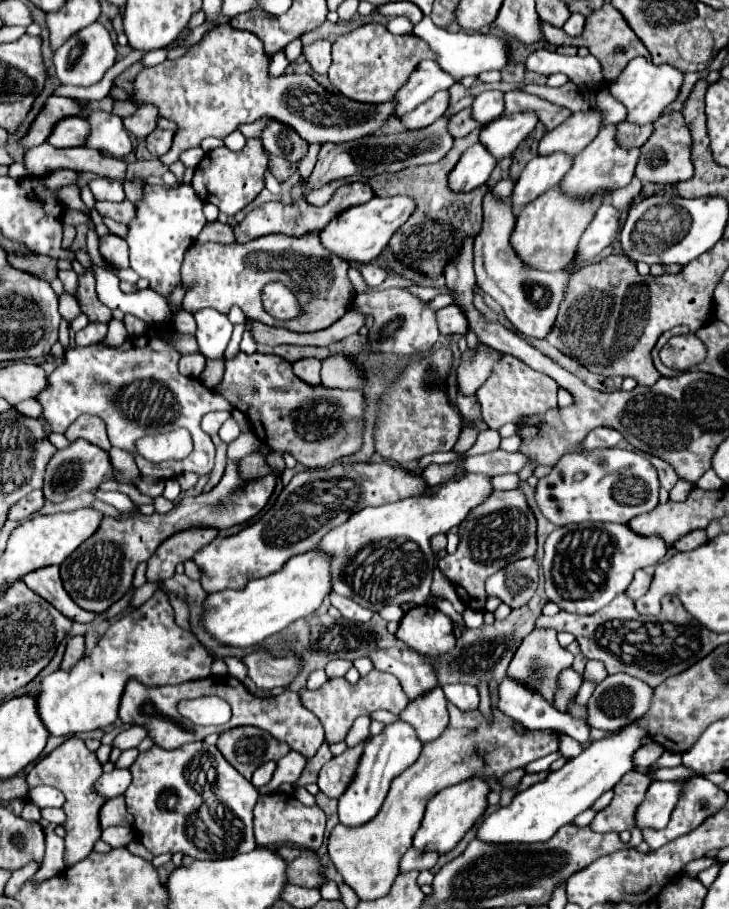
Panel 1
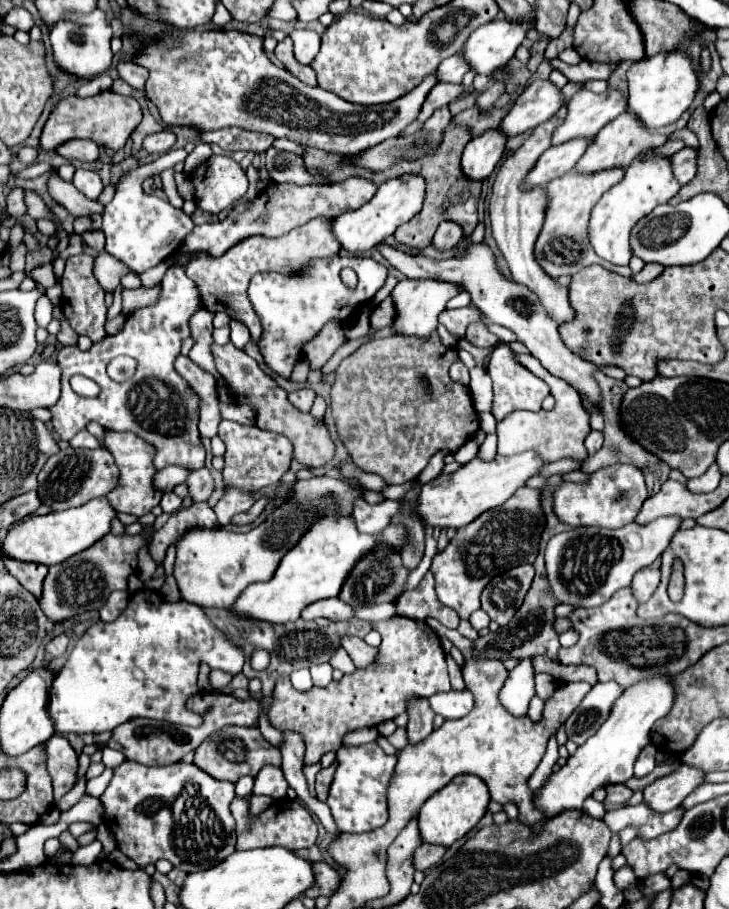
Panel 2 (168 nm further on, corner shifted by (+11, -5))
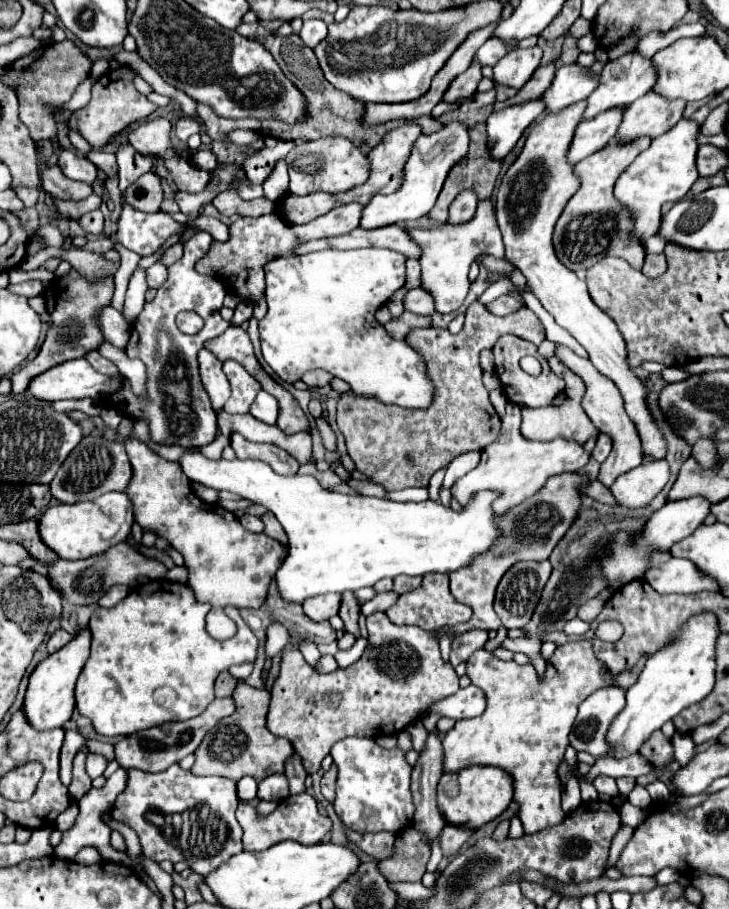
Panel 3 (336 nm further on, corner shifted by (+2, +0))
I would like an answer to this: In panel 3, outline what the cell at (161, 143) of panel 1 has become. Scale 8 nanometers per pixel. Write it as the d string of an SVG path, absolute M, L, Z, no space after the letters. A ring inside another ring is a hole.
M182 117L182 119L176 123L174 131L176 131L176 135L178 135L182 141L186 141L190 135L194 135L194 133L200 131L200 121L198 121L196 117Z

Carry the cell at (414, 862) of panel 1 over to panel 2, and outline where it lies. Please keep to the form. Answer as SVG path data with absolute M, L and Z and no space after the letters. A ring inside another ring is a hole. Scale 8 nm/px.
M421 844L421 848L417 848L415 856L413 856L413 866L415 870L425 872L427 868L435 866L445 854L443 846L433 846L433 844Z

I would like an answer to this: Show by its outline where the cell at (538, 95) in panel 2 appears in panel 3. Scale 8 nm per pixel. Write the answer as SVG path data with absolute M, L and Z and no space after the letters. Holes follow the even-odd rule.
M578 63L564 65L556 71L554 83L544 93L546 109L550 113L562 111L576 101L588 99L594 87L598 87L598 75L592 75L586 67L580 67Z

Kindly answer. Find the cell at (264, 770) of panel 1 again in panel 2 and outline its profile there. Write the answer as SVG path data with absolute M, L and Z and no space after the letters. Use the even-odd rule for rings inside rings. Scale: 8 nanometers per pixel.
M243 776L243 778L239 778L237 780L237 784L235 784L235 792L237 792L237 796L251 796L251 790L253 790L253 776Z

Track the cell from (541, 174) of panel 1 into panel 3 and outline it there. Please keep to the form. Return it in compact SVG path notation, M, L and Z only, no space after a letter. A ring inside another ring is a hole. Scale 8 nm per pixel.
M618 107L618 111L606 111L606 115L596 115L594 119L582 121L576 127L568 159L572 163L578 163L588 155L596 153L598 149L606 147L608 141L618 133L618 127L622 123L622 111L624 107Z

